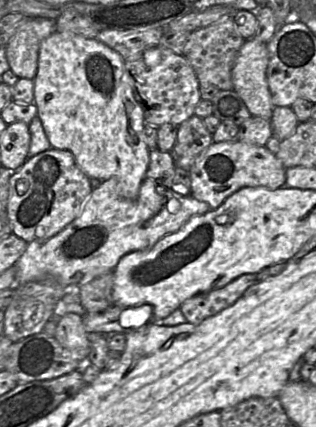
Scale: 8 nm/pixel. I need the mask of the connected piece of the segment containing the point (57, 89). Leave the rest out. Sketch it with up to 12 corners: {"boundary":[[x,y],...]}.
{"boundary":[[55,31],[37,115],[52,148],[135,200],[149,165],[120,54]]}

